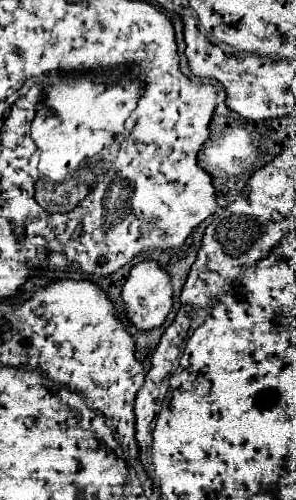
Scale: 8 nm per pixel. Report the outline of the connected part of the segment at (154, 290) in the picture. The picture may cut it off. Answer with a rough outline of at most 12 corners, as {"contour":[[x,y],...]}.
{"contour":[[155,259],[123,285],[129,321],[147,331],[173,307],[171,275]]}

